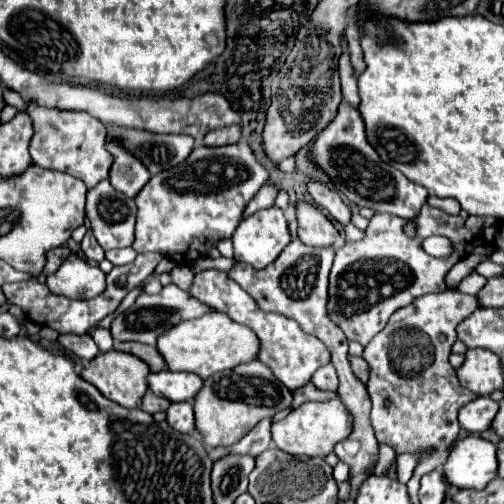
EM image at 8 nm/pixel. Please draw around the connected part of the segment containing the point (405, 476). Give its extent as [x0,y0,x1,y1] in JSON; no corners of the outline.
[396,455,416,483]

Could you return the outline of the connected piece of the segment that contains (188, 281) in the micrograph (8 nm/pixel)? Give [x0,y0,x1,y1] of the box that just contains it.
[172,265,194,289]

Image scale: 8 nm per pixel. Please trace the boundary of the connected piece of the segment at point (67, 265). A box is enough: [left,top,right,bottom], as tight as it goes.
[46,253,106,299]

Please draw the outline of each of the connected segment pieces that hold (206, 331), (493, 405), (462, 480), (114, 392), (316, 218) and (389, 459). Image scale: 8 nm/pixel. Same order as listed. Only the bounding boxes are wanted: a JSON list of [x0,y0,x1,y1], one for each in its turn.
[[158,311,260,379],[458,397,498,433],[444,435,498,489],[80,351,150,409],[298,203,338,247],[374,445,394,475]]

